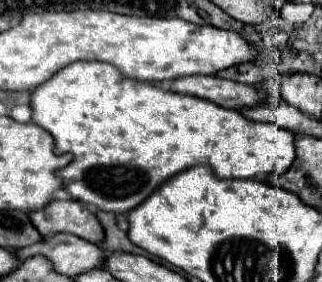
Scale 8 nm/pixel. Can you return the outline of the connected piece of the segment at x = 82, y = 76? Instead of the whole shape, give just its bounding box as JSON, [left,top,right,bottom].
[29,63,295,213]

